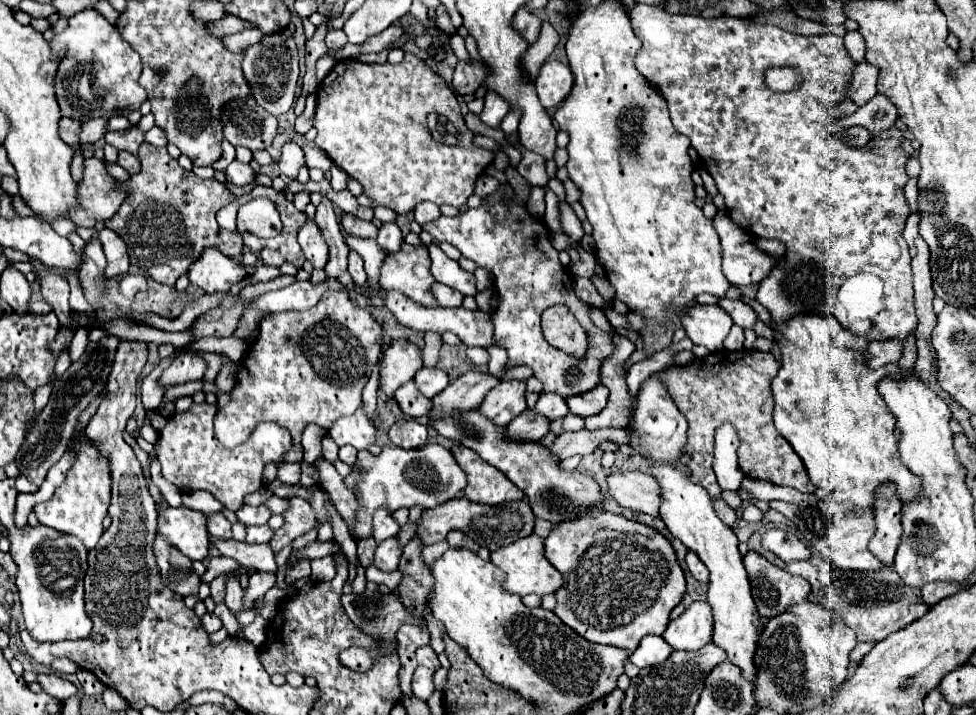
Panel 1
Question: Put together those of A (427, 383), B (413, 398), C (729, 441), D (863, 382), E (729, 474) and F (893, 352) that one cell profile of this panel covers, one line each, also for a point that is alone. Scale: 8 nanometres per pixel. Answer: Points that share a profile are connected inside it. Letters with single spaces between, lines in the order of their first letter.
A
B
C E
D
F

